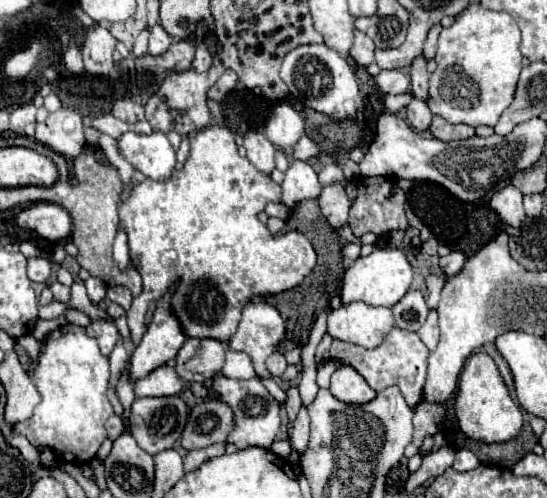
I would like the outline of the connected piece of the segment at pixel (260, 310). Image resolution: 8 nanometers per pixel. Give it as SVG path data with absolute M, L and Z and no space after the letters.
M248 302L242 310L240 326L228 342L228 348L246 352L252 358L254 372L262 378L270 378L264 362L276 350L282 336L284 320L280 318L278 310L268 302Z

